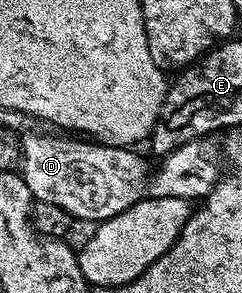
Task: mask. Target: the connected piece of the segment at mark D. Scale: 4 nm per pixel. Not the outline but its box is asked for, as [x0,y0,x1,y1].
[20,132,222,221]

